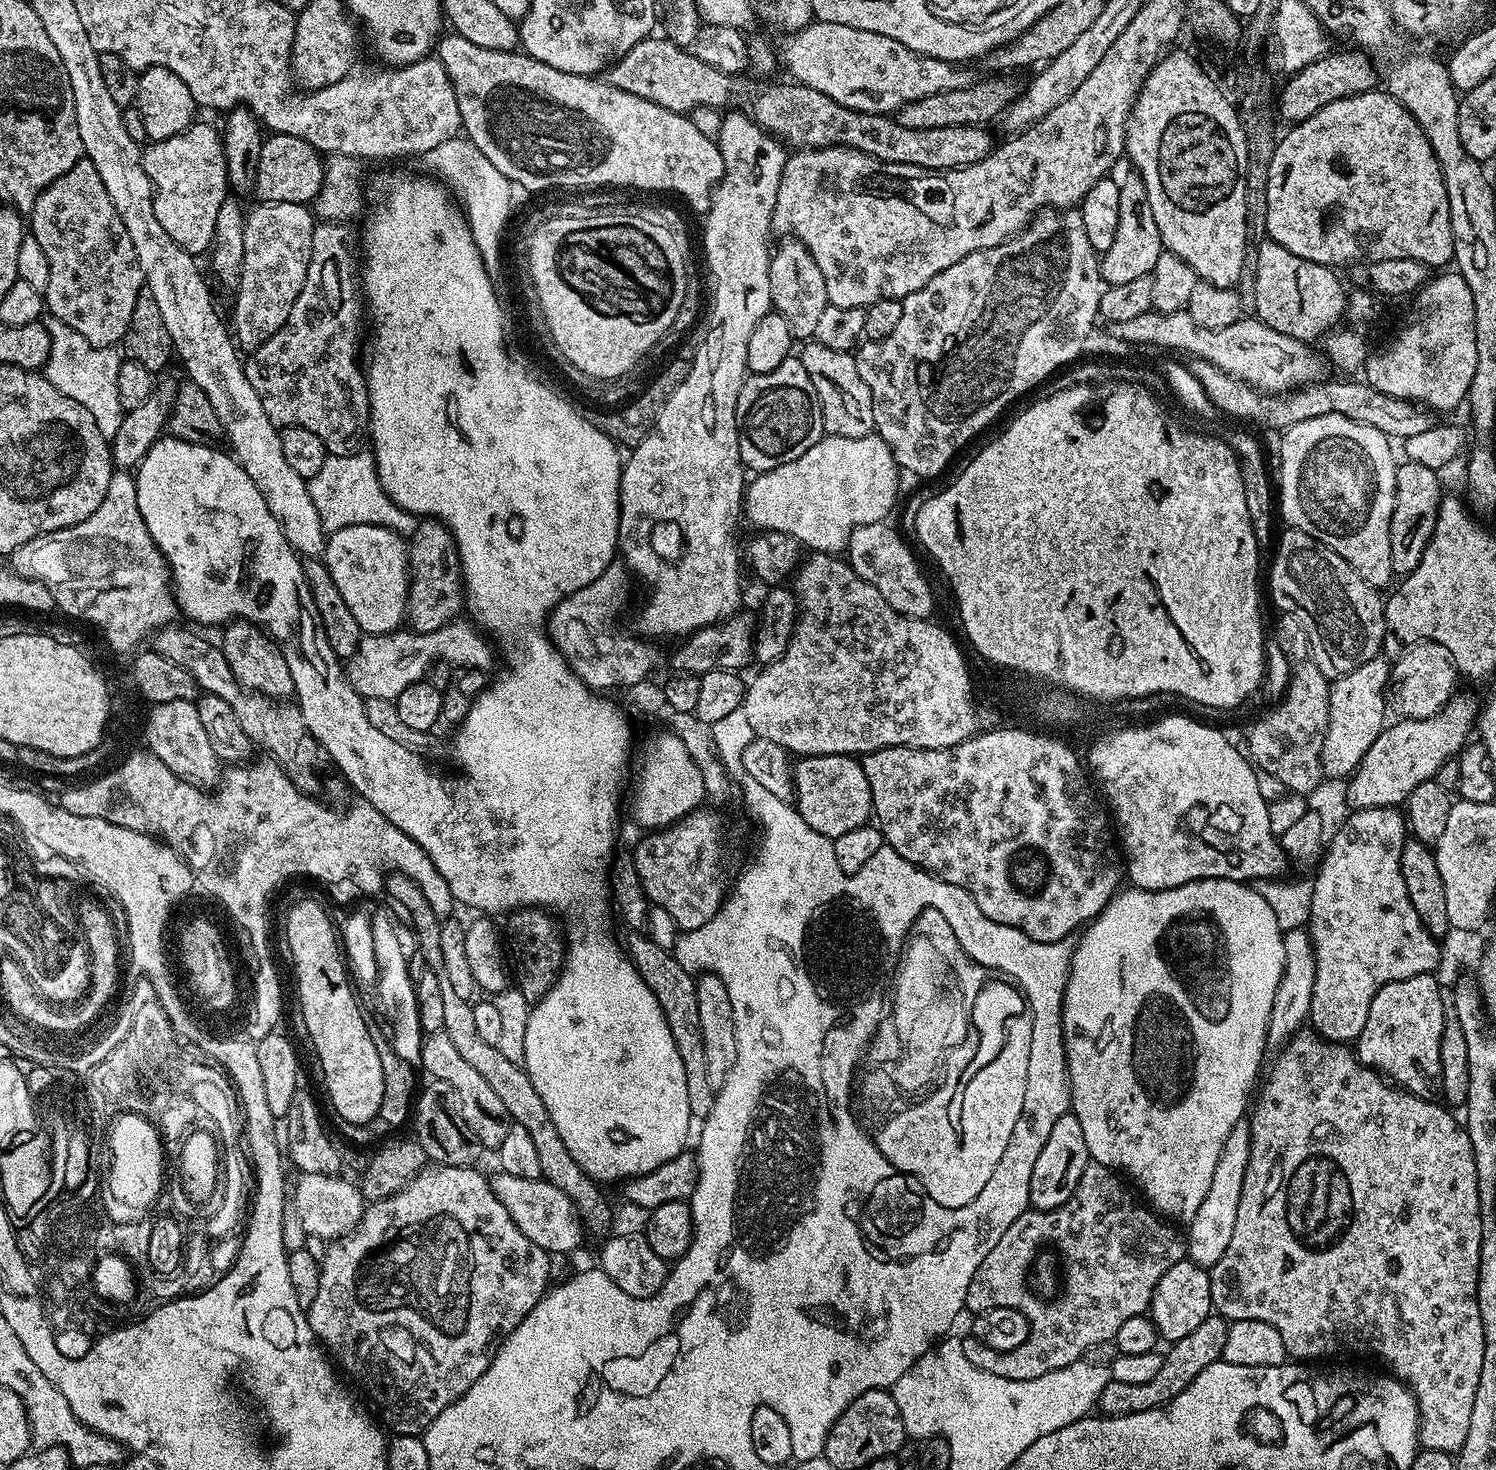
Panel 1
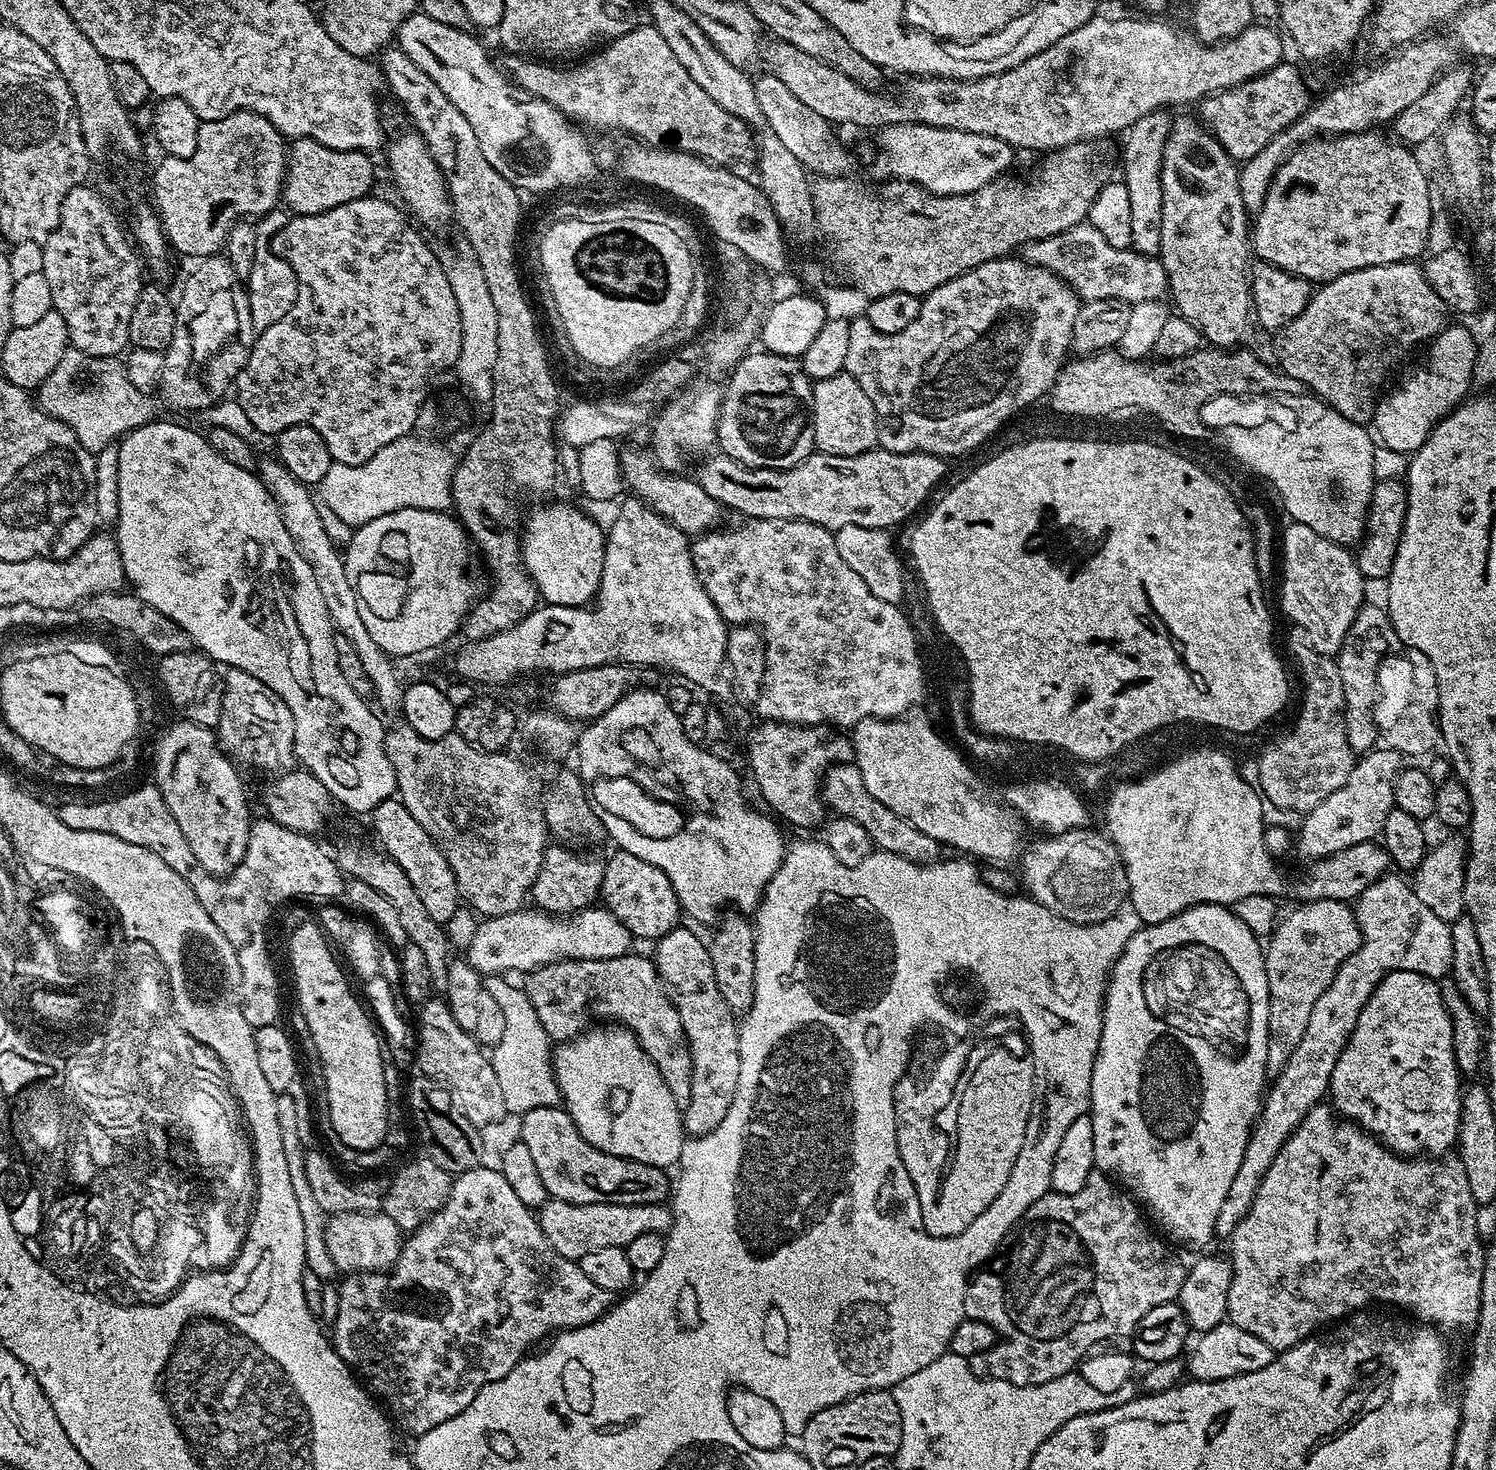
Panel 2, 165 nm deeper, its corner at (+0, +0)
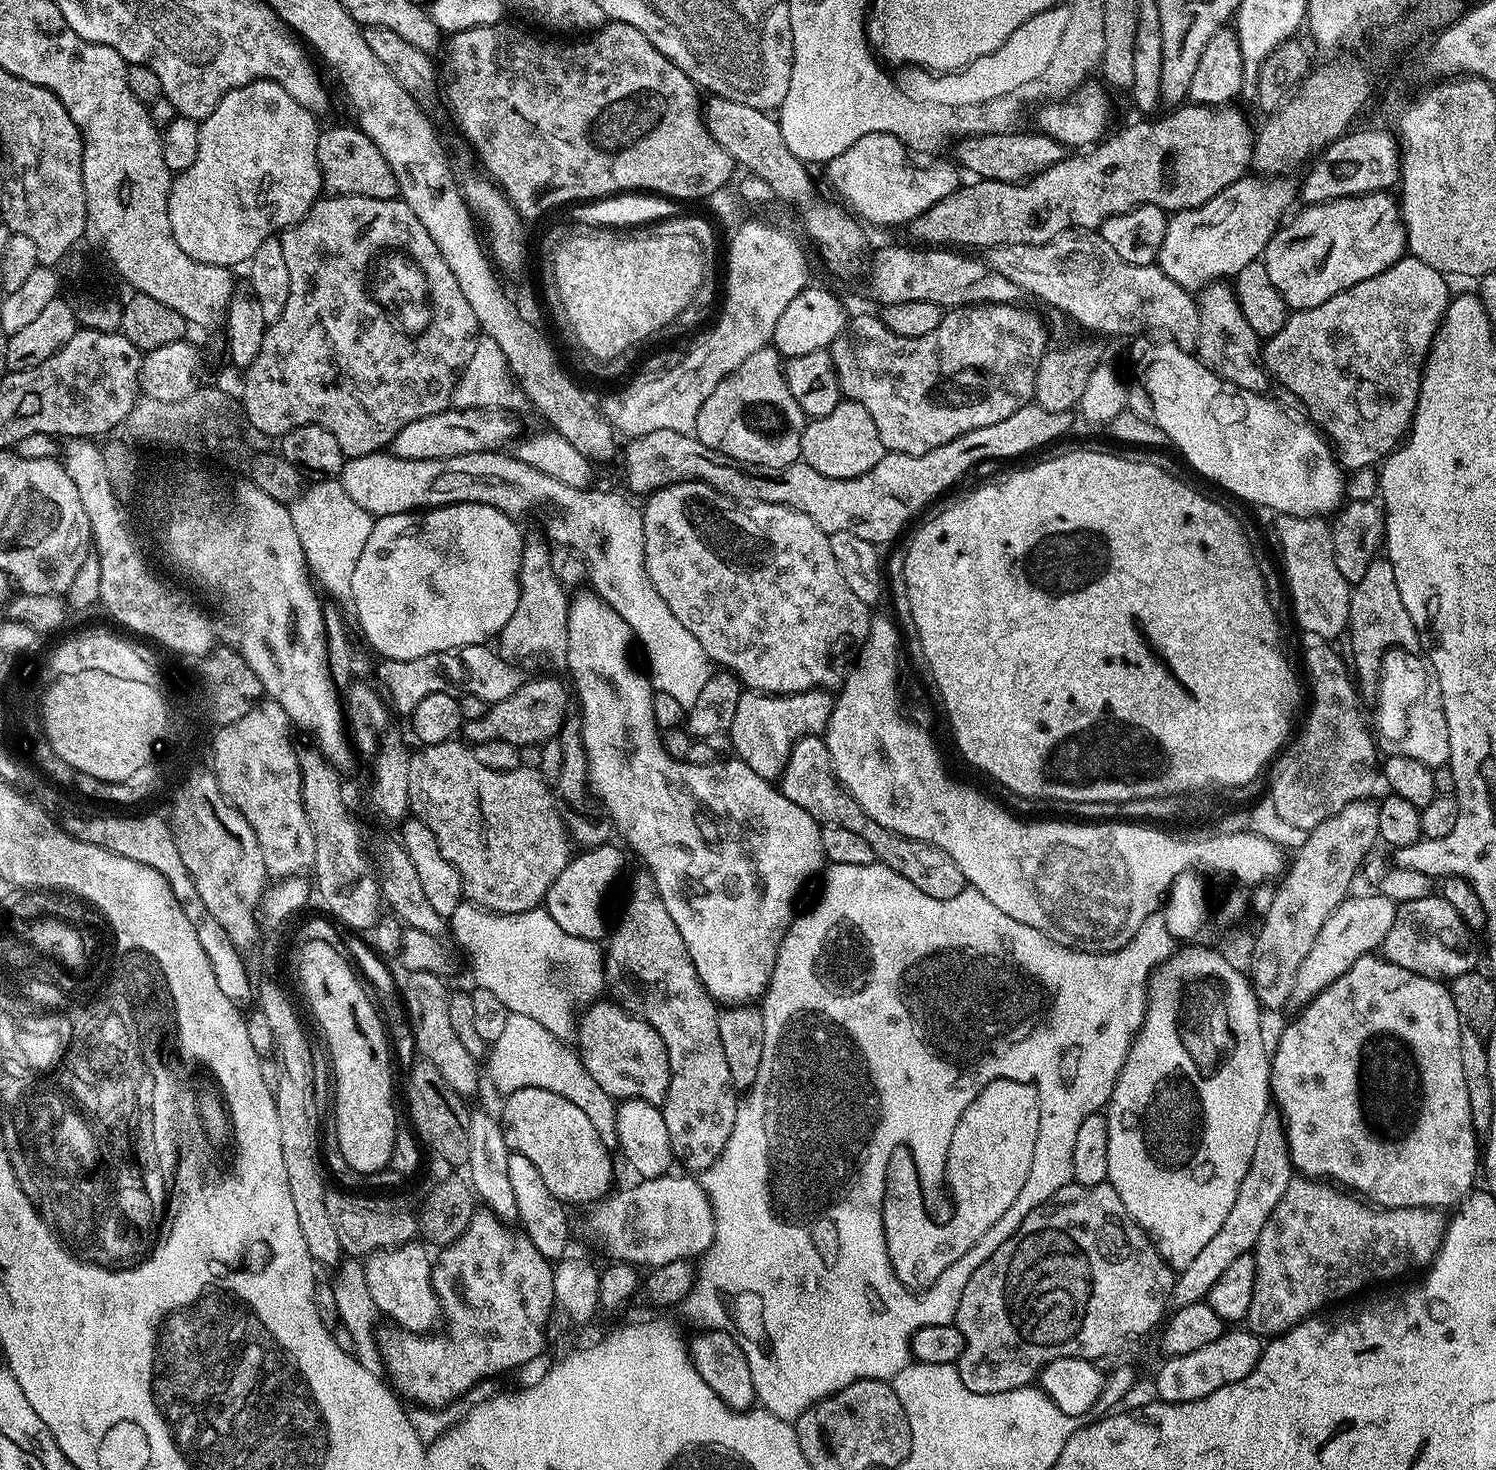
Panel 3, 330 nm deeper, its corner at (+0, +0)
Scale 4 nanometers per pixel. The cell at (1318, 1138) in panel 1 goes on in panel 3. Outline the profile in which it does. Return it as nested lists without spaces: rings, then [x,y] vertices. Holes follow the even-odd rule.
[[[1294,1178],[1286,1186],[1286,1194],[1282,1194],[1278,1206],[1274,1206],[1270,1218],[1266,1218],[1266,1226],[1262,1226],[1262,1232],[1258,1234],[1254,1249],[1256,1281],[1246,1317],[1247,1331],[1261,1338],[1281,1336],[1308,1316],[1319,1313],[1333,1302],[1343,1301],[1348,1298],[1343,1296],[1375,1280],[1388,1280],[1411,1268],[1427,1269],[1444,1241],[1445,1227],[1445,1213],[1435,1208],[1377,1210],[1361,1202],[1355,1195],[1345,1194],[1331,1183]]]

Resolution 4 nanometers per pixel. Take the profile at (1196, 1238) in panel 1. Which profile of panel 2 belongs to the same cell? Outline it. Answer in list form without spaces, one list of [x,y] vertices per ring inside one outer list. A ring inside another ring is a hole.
[[[1309,900],[1301,903],[1288,917],[1281,919],[1267,937],[1264,948],[1266,978],[1270,982],[1270,1018],[1266,1042],[1267,1075],[1276,1077],[1290,1062],[1302,1033],[1310,1023],[1310,1010],[1322,990],[1330,986],[1338,966],[1354,954],[1360,945],[1360,927],[1356,913],[1343,900]]]

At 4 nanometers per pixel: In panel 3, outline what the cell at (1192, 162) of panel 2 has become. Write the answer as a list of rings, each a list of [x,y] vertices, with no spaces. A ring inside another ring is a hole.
[[[1213,282],[1199,289],[1200,317],[1195,355],[1211,370],[1213,376],[1219,376],[1242,390],[1263,393],[1267,389],[1264,387],[1270,384],[1270,377],[1264,366],[1261,337],[1250,330],[1250,322],[1242,318],[1235,291],[1225,284]]]

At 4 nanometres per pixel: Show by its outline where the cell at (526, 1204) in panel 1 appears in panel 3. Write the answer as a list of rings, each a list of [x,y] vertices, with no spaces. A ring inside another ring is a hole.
[[[688,1174],[672,1175],[656,1176],[653,1180],[637,1179],[637,1184],[632,1184],[621,1192],[613,1191],[589,1211],[593,1212],[588,1216],[588,1236],[598,1247],[605,1248],[612,1255],[613,1261],[633,1266],[645,1264],[645,1269],[651,1270],[658,1266],[666,1266],[666,1262],[699,1258],[712,1245],[716,1219],[712,1213],[712,1204],[699,1179]]]

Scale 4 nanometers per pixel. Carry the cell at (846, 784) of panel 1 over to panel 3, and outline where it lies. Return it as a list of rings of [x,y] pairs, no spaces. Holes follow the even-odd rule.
[[[811,688],[789,696],[741,691],[734,706],[732,725],[727,730],[727,735],[732,736],[732,748],[736,751],[733,753],[742,762],[746,762],[746,766],[750,766],[754,774],[758,774],[763,780],[775,781],[782,774],[796,741],[804,736],[820,736],[827,728],[833,699],[833,693],[823,688]]]

